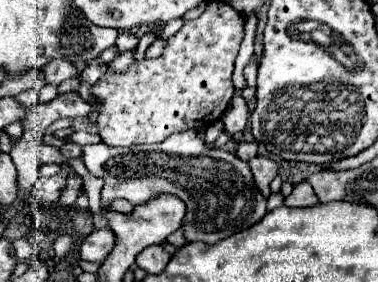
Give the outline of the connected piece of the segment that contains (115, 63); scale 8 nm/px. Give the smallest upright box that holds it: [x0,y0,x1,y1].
[108,51,135,73]

